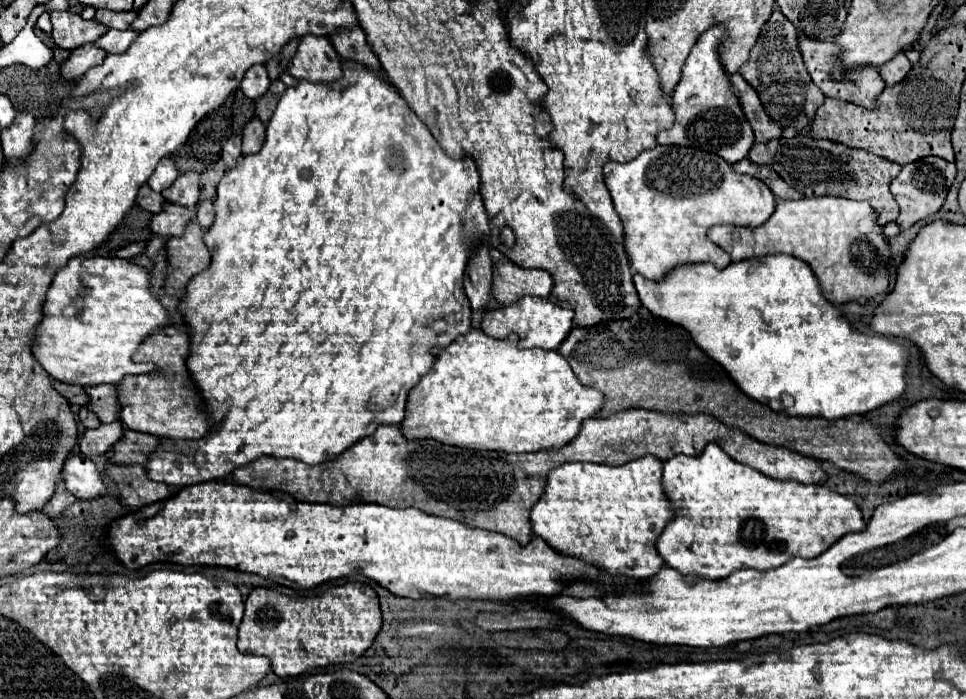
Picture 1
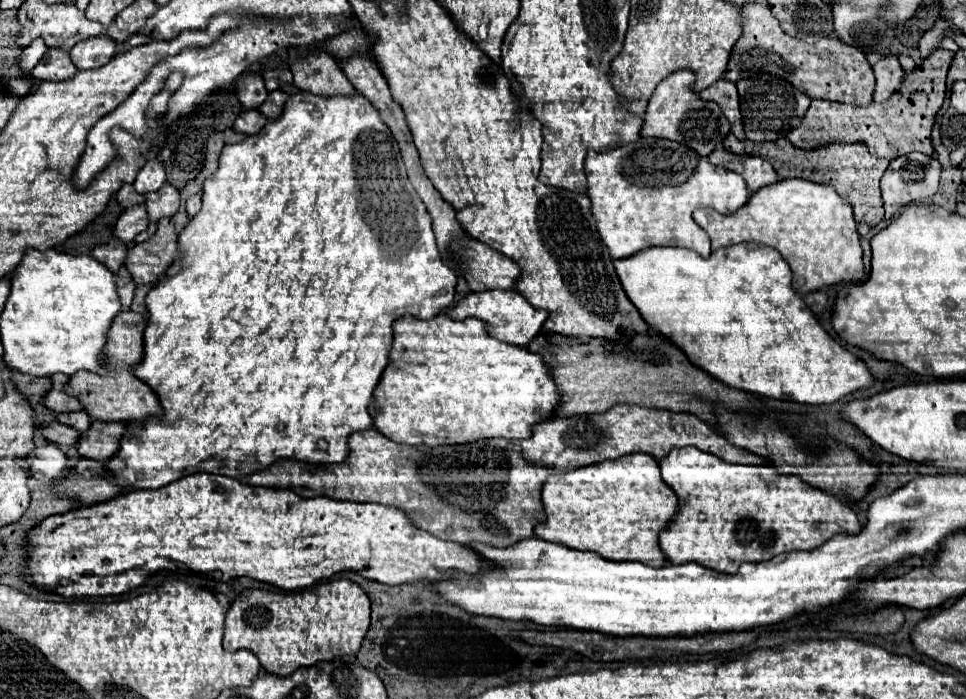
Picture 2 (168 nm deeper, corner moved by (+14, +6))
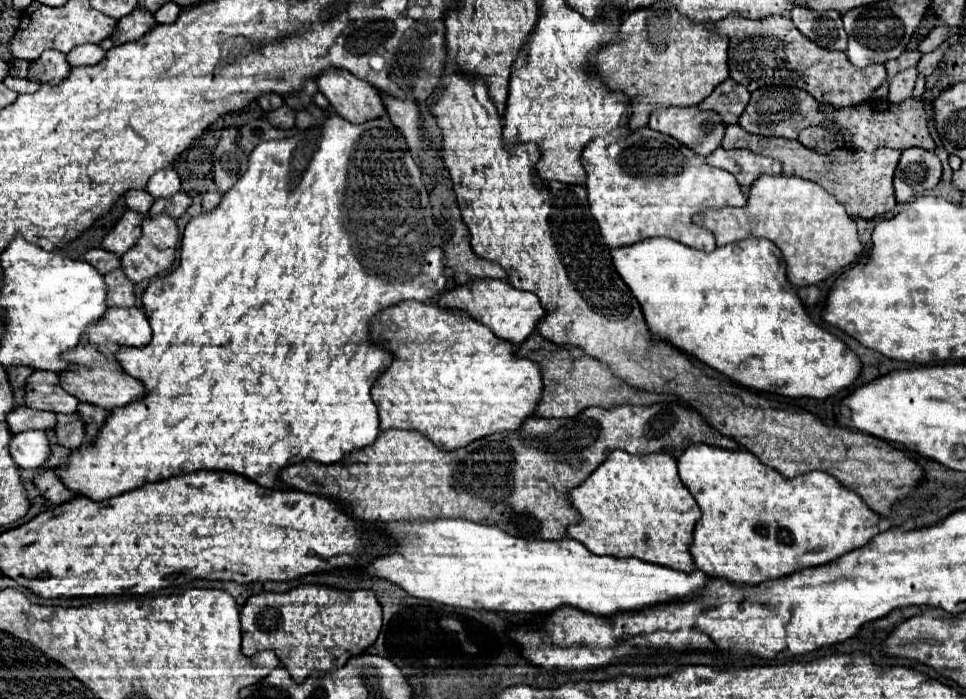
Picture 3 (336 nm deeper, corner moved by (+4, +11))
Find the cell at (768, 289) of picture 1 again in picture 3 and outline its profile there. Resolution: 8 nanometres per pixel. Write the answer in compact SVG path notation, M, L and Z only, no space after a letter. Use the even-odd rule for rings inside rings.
M648 238L612 250L612 260L640 302L646 324L656 338L686 350L742 386L790 398L828 398L854 384L862 372L856 352L808 316L796 288L788 282L780 248L766 238L738 240L714 252L702 252L670 238Z

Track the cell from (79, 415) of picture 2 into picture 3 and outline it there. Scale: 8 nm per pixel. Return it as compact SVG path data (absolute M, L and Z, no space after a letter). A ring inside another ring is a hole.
M56 414L56 436L62 446L80 448L84 442L84 422L78 414Z

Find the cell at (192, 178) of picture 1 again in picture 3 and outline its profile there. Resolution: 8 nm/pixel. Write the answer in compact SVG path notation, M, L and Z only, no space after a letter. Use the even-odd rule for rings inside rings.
M178 192L176 196L170 196L170 198L158 198L158 200L152 204L148 216L168 214L168 216L172 216L172 218L180 218L190 204L192 204L192 198L190 198L186 192Z

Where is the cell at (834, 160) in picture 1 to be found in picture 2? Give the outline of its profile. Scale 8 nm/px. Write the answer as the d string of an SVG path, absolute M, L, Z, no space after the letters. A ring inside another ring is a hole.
M730 133L724 137L724 149L738 153L738 155L758 155L762 159L768 159L780 179L800 177L800 179L808 179L812 183L826 181L826 183L834 185L836 193L852 205L856 223L866 223L870 227L876 227L884 219L884 207L882 207L882 197L880 197L880 179L882 179L884 171L888 169L890 161L870 155L866 145L862 145L862 143L852 143L852 145L832 143L832 145L820 147L820 149L804 151L804 149L796 149L786 139L752 143L752 141L740 141Z

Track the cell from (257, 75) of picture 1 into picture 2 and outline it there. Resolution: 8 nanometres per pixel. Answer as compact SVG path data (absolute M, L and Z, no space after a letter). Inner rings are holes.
M246 75L246 77L238 77L236 79L236 95L240 99L242 105L246 105L246 109L258 109L258 105L262 105L268 97L268 91L264 87L264 81L260 75Z

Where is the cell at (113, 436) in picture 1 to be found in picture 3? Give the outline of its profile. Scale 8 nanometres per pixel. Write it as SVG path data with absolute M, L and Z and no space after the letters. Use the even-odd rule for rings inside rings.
M20 406L20 408L16 408L16 412L8 414L6 422L14 434L26 432L26 430L44 430L46 432L46 430L56 428L56 414Z

